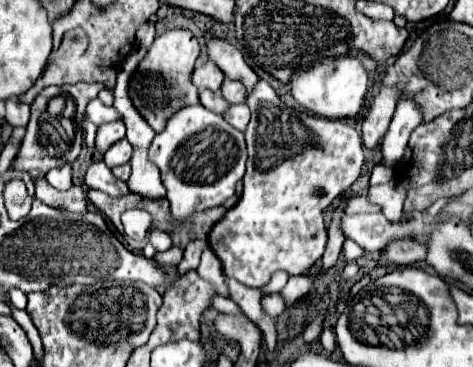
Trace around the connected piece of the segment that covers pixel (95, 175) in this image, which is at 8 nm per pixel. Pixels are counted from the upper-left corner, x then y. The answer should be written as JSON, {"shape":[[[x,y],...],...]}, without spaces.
{"shape":[[[93,160],[91,162],[91,166],[85,172],[85,184],[89,188],[101,190],[101,192],[105,192],[109,196],[121,196],[121,194],[129,192],[127,184],[121,182],[119,178],[115,178],[113,172],[105,166],[103,160]]]}

